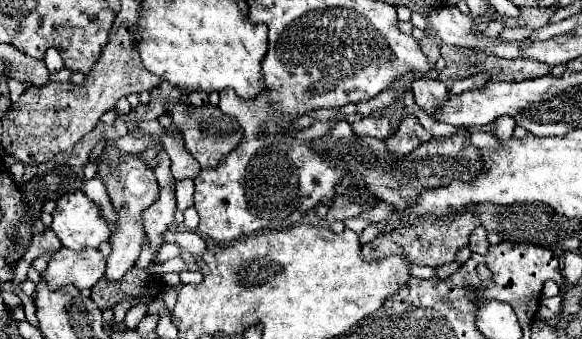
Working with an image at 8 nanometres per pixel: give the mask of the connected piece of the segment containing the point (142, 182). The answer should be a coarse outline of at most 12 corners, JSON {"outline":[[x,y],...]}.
{"outline":[[105,150],[95,162],[119,212],[109,280],[139,258],[141,210],[159,184],[137,156]]}

